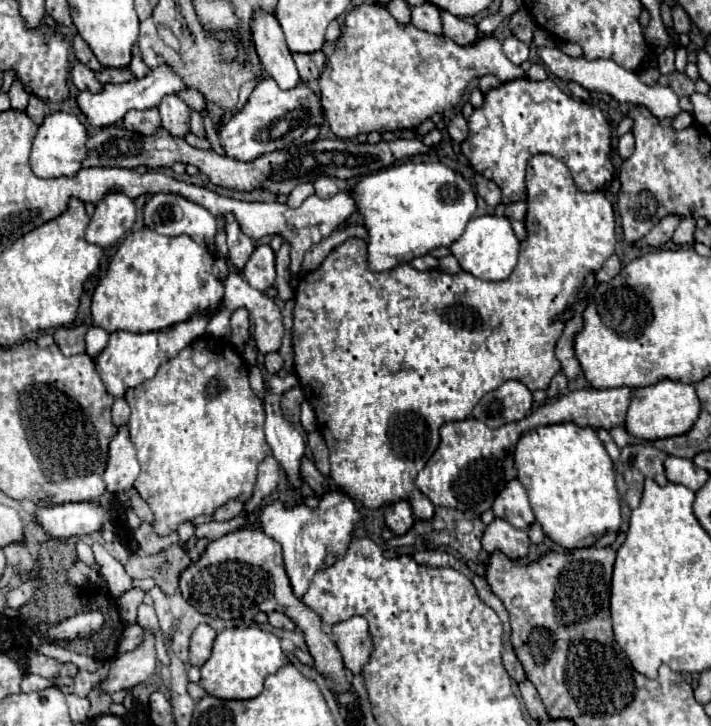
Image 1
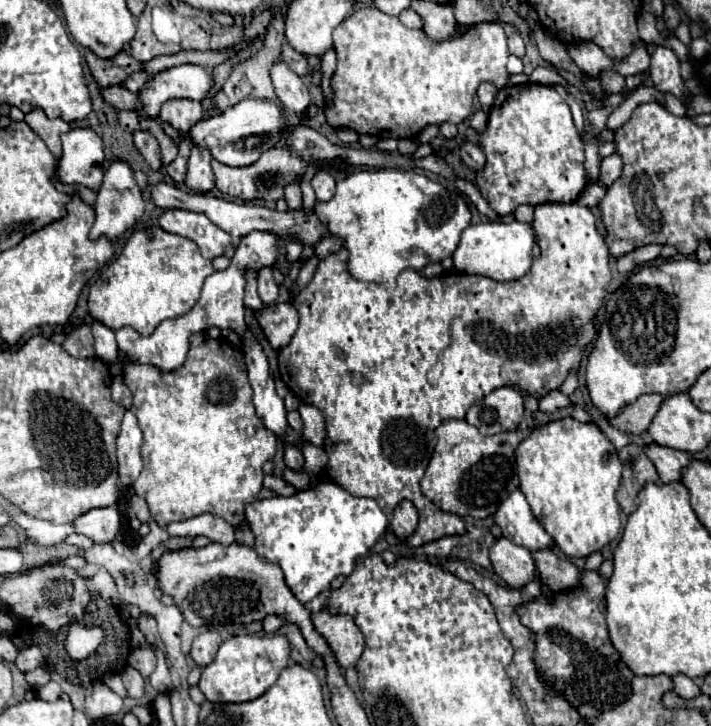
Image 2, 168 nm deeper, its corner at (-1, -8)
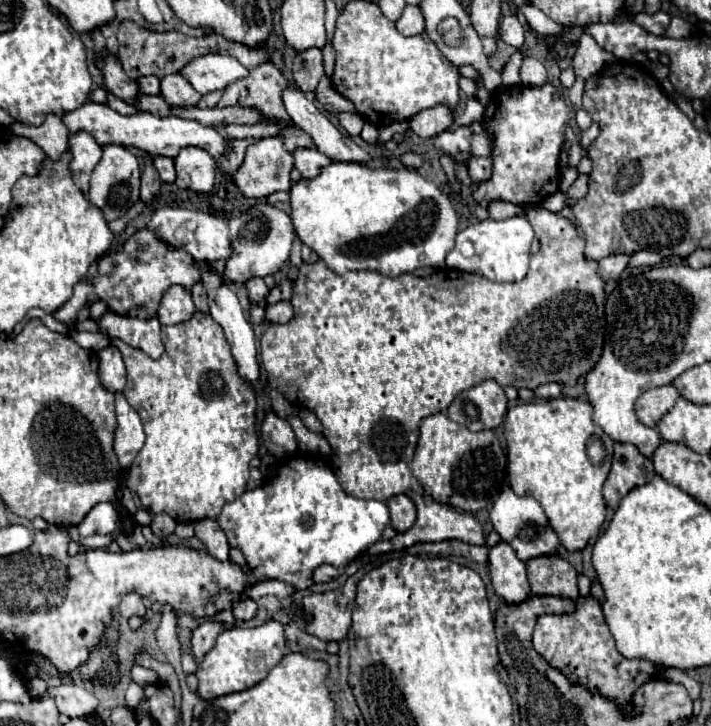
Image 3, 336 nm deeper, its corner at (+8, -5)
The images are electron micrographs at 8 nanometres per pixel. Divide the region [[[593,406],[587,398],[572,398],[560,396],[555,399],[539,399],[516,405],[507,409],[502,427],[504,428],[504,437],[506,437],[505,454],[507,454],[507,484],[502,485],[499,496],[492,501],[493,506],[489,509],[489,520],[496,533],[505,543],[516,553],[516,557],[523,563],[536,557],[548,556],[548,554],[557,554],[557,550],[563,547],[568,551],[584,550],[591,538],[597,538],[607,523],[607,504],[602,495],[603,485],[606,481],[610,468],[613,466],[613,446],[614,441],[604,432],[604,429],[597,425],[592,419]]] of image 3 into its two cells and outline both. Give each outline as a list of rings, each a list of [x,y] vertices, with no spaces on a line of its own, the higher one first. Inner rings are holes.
[[[560,396],[555,399],[539,399],[522,403],[522,405],[516,405],[511,409],[507,409],[505,419],[502,427],[504,428],[504,437],[506,437],[505,454],[507,454],[507,484],[514,490],[516,495],[523,497],[534,497],[536,501],[540,502],[548,522],[554,528],[554,531],[558,534],[558,538],[561,541],[561,546],[568,551],[584,550],[591,538],[597,538],[604,529],[604,525],[607,523],[607,504],[605,503],[604,496],[602,495],[603,485],[606,481],[610,468],[613,466],[613,446],[614,441],[604,432],[604,429],[597,425],[592,419],[593,406],[587,398],[572,398]]]
[[[504,484],[499,496],[495,497],[492,503],[493,506],[489,509],[489,520],[494,530],[505,543],[512,547],[516,557],[523,563],[536,557],[557,554],[557,550],[562,547],[558,534],[548,522],[544,508],[534,497],[516,495],[508,484]]]

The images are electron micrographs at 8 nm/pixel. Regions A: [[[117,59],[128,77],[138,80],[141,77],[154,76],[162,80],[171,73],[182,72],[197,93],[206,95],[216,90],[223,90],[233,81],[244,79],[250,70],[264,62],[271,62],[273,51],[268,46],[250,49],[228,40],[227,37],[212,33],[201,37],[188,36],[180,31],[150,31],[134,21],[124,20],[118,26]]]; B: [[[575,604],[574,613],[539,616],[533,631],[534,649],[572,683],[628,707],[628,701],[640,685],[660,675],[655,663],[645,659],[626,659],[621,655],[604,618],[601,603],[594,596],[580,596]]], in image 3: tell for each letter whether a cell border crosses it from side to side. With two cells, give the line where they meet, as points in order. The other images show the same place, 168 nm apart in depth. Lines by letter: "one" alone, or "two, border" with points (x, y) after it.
A: two, border (249, 70), (233, 56), (208, 53), (192, 59), (181, 71)
B: one

